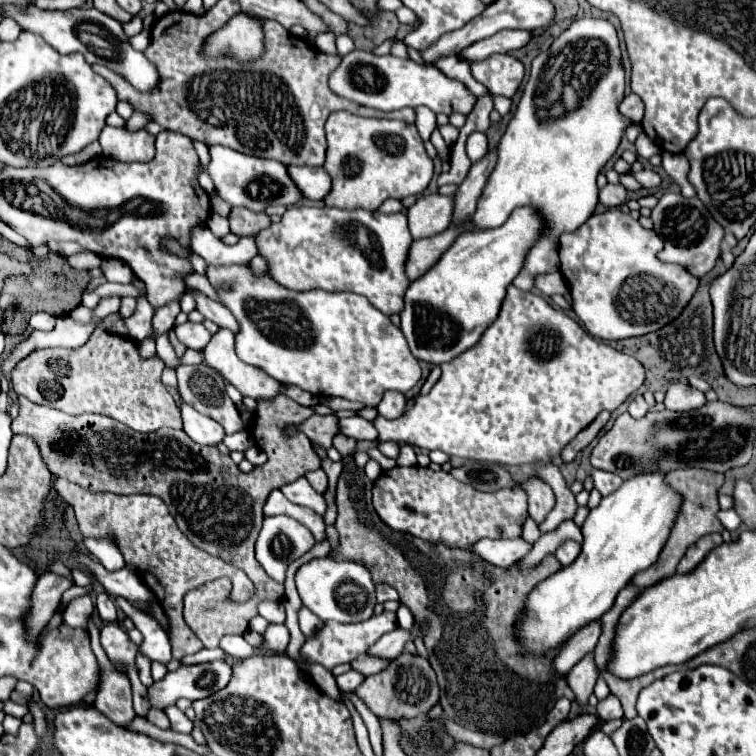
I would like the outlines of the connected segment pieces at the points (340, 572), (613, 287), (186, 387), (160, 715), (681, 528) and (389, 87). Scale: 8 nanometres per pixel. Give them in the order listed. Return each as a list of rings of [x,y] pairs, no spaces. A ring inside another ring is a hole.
[[[331,557],[313,559],[299,567],[297,575],[297,591],[307,609],[311,609],[321,621],[339,621],[339,623],[359,623],[373,615],[375,599],[375,583],[371,573],[357,563],[337,561]]]
[[[607,209],[605,213],[591,215],[579,229],[559,237],[559,269],[573,297],[573,311],[591,335],[607,341],[647,335],[655,329],[661,329],[683,311],[699,281],[679,265],[661,263],[657,259],[661,249],[663,241],[655,231],[643,229],[639,221],[631,219],[631,215],[625,215],[619,209]]]
[[[201,363],[201,365],[179,365],[177,367],[177,389],[181,393],[181,399],[191,405],[193,409],[197,409],[199,413],[211,417],[213,421],[217,421],[227,435],[233,435],[237,431],[243,429],[243,423],[241,423],[241,417],[239,417],[239,411],[237,407],[233,405],[233,401],[229,399],[227,391],[225,391],[225,379],[215,371],[211,369],[207,363]]]
[[[151,707],[146,718],[153,723],[154,725],[158,726],[161,729],[169,729],[170,728],[170,721],[166,716],[164,710],[159,710],[156,708]]]
[[[677,469],[677,471],[671,471],[667,475],[667,481],[673,489],[679,489],[679,493],[685,497],[683,501],[683,507],[681,507],[681,513],[677,517],[677,523],[675,523],[675,529],[671,531],[669,535],[669,541],[665,545],[665,549],[661,551],[659,555],[659,561],[655,565],[651,565],[649,569],[637,573],[633,577],[633,585],[641,587],[641,589],[647,589],[663,579],[667,579],[669,575],[675,573],[677,569],[677,563],[681,561],[683,553],[687,551],[689,545],[693,545],[697,539],[705,537],[705,535],[711,535],[711,533],[723,533],[723,525],[719,523],[717,519],[717,511],[719,511],[719,501],[717,501],[717,493],[719,493],[719,487],[723,485],[725,481],[725,475],[723,473],[711,473],[711,471],[705,471],[705,469]]]
[[[351,51],[349,55],[345,55],[341,65],[329,77],[329,85],[337,95],[379,111],[395,111],[403,107],[415,109],[419,105],[425,105],[435,113],[469,115],[477,103],[477,97],[461,81],[449,79],[435,65],[423,65],[393,55],[377,57],[369,51]]]

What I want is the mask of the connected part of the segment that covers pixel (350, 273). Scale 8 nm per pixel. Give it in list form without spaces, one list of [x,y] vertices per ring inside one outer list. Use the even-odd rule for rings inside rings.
[[[295,205],[285,211],[279,223],[269,225],[255,235],[259,255],[267,261],[269,275],[283,287],[293,291],[311,291],[323,289],[331,293],[351,291],[369,299],[369,303],[385,313],[387,317],[403,311],[403,295],[409,287],[405,273],[405,261],[409,247],[413,243],[407,229],[405,213],[385,215],[379,211],[367,209],[337,209],[337,207],[313,207],[313,205]]]

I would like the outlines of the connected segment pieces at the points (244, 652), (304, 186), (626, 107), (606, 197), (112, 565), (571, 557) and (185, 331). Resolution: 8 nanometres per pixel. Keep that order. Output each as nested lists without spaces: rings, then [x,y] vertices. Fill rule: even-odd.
[[[241,635],[224,636],[219,647],[233,657],[246,658],[254,655],[254,647],[249,645]]]
[[[289,167],[289,173],[307,199],[321,201],[331,191],[331,177],[323,167]]]
[[[629,93],[623,99],[623,103],[619,105],[619,111],[621,111],[621,115],[629,117],[631,121],[641,121],[641,117],[643,117],[643,101],[635,93]]]
[[[607,183],[601,191],[599,191],[599,203],[605,207],[619,207],[625,203],[627,197],[627,189],[623,185],[611,185]]]
[[[87,537],[85,539],[85,551],[89,555],[93,555],[107,571],[119,571],[123,565],[125,565],[125,559],[123,555],[119,553],[117,547],[113,547],[107,539],[99,541],[99,539],[91,539]]]
[[[563,541],[563,545],[559,545],[559,549],[555,551],[555,557],[565,567],[571,561],[575,561],[575,557],[579,555],[579,551],[581,551],[581,545],[577,545],[577,541]]]
[[[183,323],[183,325],[177,325],[175,327],[175,333],[179,337],[179,341],[189,347],[189,349],[195,349],[195,351],[201,351],[209,339],[211,339],[211,333],[201,325],[201,323]]]

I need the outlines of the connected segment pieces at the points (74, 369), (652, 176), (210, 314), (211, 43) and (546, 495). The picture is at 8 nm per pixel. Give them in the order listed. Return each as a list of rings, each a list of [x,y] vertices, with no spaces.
[[[95,329],[91,339],[79,349],[39,349],[31,353],[11,371],[11,383],[13,389],[23,389],[23,395],[27,399],[37,399],[37,403],[65,403],[69,405],[69,413],[107,415],[135,431],[149,433],[161,427],[183,429],[181,411],[175,399],[165,389],[165,385],[161,383],[161,371],[163,361],[159,357],[141,359],[135,341],[111,335],[105,329]]]
[[[643,169],[643,171],[635,173],[635,179],[641,183],[641,187],[647,187],[647,189],[657,187],[661,183],[661,177],[655,171],[651,171],[651,169]]]
[[[193,293],[193,297],[197,299],[197,311],[203,313],[209,321],[213,321],[217,327],[223,327],[223,329],[229,329],[231,333],[237,333],[239,331],[239,323],[235,321],[233,313],[229,313],[229,309],[221,303],[215,303],[211,301],[209,297],[205,297],[203,293]]]
[[[235,15],[225,27],[207,39],[209,57],[231,55],[239,61],[253,61],[263,55],[261,23],[249,15]]]
[[[529,477],[529,479],[521,481],[521,489],[527,493],[531,517],[535,517],[535,521],[541,523],[555,505],[553,489],[539,477]]]

